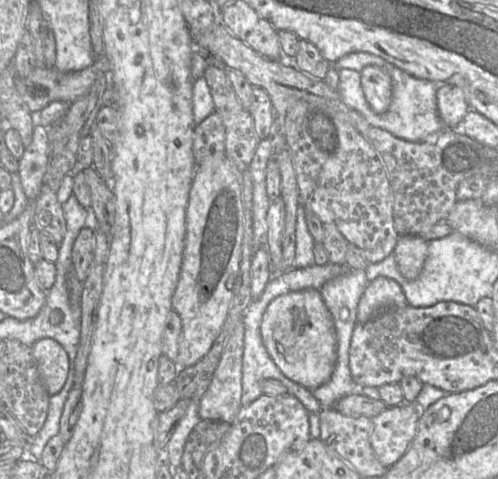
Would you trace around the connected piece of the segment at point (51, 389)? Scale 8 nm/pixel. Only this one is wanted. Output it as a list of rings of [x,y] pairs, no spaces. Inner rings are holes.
[[[49,337],[36,341],[32,351],[48,393],[58,393],[68,377],[70,364],[67,352],[59,342]]]

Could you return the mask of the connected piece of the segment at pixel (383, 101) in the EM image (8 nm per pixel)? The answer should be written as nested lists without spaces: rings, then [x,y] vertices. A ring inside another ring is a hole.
[[[366,67],[361,72],[361,86],[371,109],[385,113],[391,103],[392,83],[389,74],[379,67]]]

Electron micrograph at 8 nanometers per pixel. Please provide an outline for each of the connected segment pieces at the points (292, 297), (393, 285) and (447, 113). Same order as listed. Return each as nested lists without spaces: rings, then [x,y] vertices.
[[[320,289],[292,291],[273,299],[263,314],[260,331],[269,356],[292,381],[315,390],[331,378],[337,360],[337,339]]]
[[[378,277],[368,284],[360,299],[357,323],[371,320],[387,308],[407,305],[403,289],[395,280]]]
[[[440,85],[436,93],[440,119],[447,129],[455,129],[470,110],[463,90],[455,85]]]

